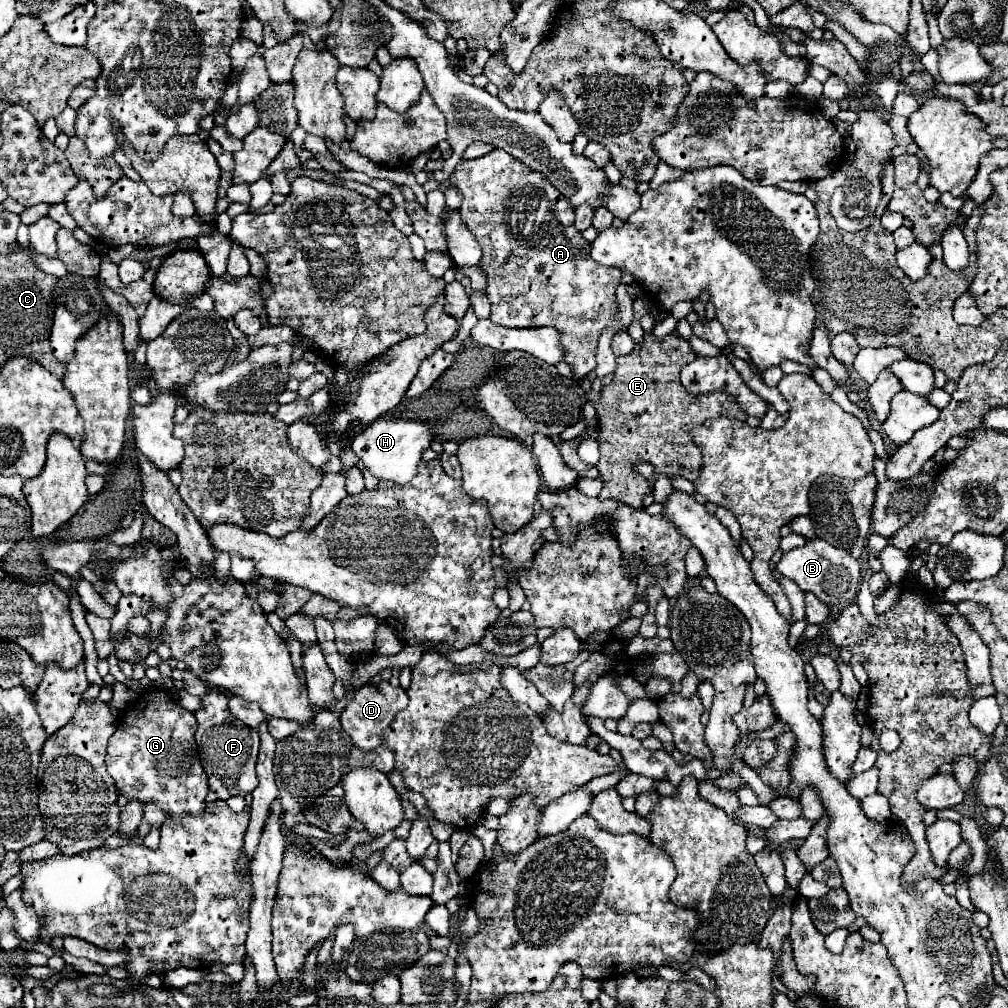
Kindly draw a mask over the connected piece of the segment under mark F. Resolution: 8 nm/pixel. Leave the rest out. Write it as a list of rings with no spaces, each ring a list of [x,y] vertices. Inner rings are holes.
[[[208,692],[202,698],[202,708],[194,714],[198,720],[196,730],[196,746],[200,754],[200,762],[204,766],[204,772],[208,774],[208,786],[218,794],[220,800],[228,800],[230,796],[246,796],[256,786],[256,758],[258,758],[258,746],[260,738],[254,728],[244,726],[236,716],[228,710],[228,694],[224,692]]]

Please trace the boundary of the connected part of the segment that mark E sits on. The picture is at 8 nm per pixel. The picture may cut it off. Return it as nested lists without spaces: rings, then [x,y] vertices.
[[[646,334],[644,344],[636,344],[632,354],[618,358],[612,384],[604,386],[600,392],[588,392],[588,400],[594,402],[600,426],[598,444],[602,456],[596,468],[604,482],[600,492],[602,500],[612,498],[632,508],[642,508],[642,498],[648,494],[650,482],[632,470],[630,462],[634,460],[650,462],[656,468],[656,474],[684,476],[694,482],[702,466],[701,449],[693,443],[690,435],[694,426],[720,416],[746,420],[746,414],[728,392],[694,396],[684,390],[678,380],[678,370],[692,362],[692,358],[694,350],[684,338],[668,334],[662,342],[656,342],[652,334]]]

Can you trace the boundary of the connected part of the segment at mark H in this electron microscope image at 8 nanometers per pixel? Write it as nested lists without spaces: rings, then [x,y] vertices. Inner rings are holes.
[[[384,416],[362,430],[350,444],[350,450],[360,458],[362,470],[368,470],[378,482],[390,480],[396,484],[406,484],[416,474],[416,466],[420,462],[422,450],[430,446],[434,432],[428,424],[418,420],[404,420],[404,418],[390,418]]]

